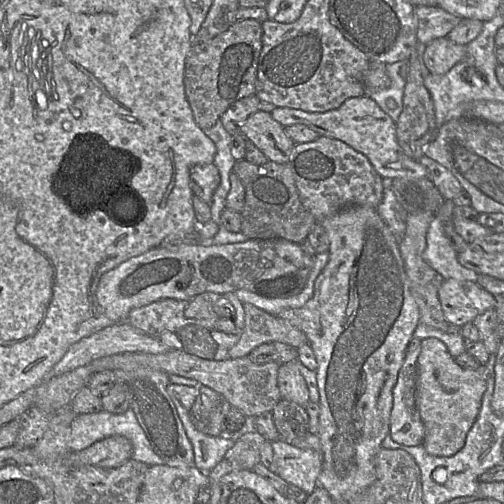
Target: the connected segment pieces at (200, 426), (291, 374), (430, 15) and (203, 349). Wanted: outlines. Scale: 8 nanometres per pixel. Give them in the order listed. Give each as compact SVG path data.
M201 385L189 411L191 422L203 434L220 436L225 432L230 407L231 405L220 393Z
M296 361L279 364L278 387L280 399L305 408L309 401L309 391L305 379L300 374Z
M438 5L417 6L416 15L418 18L417 38L425 45L436 38L446 37L462 19Z
M190 324L178 329L176 335L183 345L183 351L187 354L202 359L214 360L218 346L208 329Z

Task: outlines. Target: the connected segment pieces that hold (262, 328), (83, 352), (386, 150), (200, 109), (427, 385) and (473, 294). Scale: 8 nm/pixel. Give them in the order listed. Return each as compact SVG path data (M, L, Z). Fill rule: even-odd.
M244 303L243 308L245 311L245 327L239 341L228 350L230 359L247 357L253 349L264 343L280 342L295 348L308 343L306 335L288 321L271 315L249 303Z
M127 322L116 323L74 343L61 360L54 365L43 381L50 381L94 360L122 353L164 354L171 349L160 338L151 337Z
M367 94L349 98L340 107L326 112L308 112L276 106L271 114L284 127L291 124L305 124L321 136L345 142L363 153L384 180L400 177L423 178L429 175L429 170L424 165L405 155L397 140L396 122Z
M256 19L235 21L226 31L202 43L192 43L186 56L184 84L185 93L195 122L201 129L209 129L234 102L255 94L257 67L262 49L262 25Z
M435 337L422 340L421 351L417 359L415 402L425 426L425 437L422 445L428 454L438 457L451 457L464 447L467 434L479 414L486 387L485 365L474 370L462 368L450 355L446 345L441 340Z
M453 278L441 284L439 301L445 318L459 327L496 305L493 295L477 282Z

